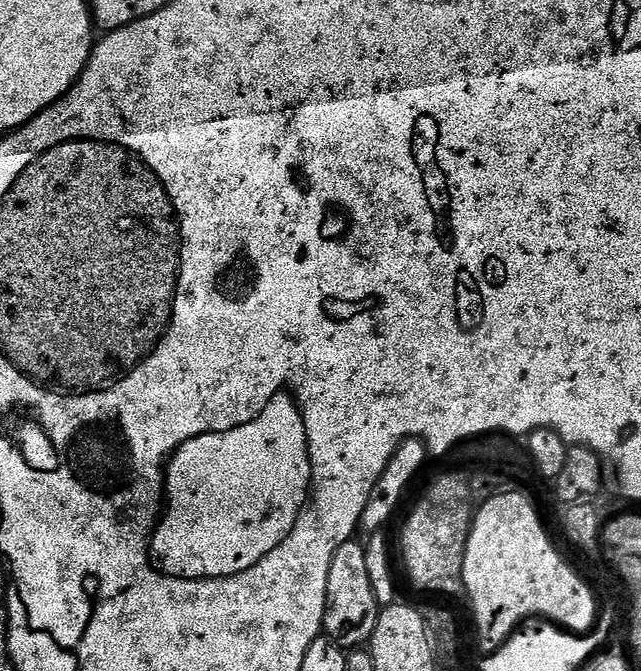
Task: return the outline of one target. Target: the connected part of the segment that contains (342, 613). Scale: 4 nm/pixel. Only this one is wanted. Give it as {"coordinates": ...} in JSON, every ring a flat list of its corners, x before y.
{"coordinates":[[353,538,342,542,342,546,338,546,334,554,334,562,330,562,328,601,323,631,328,639,345,650,359,649,371,641,374,626,378,626,382,607,370,578,367,547,363,543,359,544,358,541,359,539]]}

